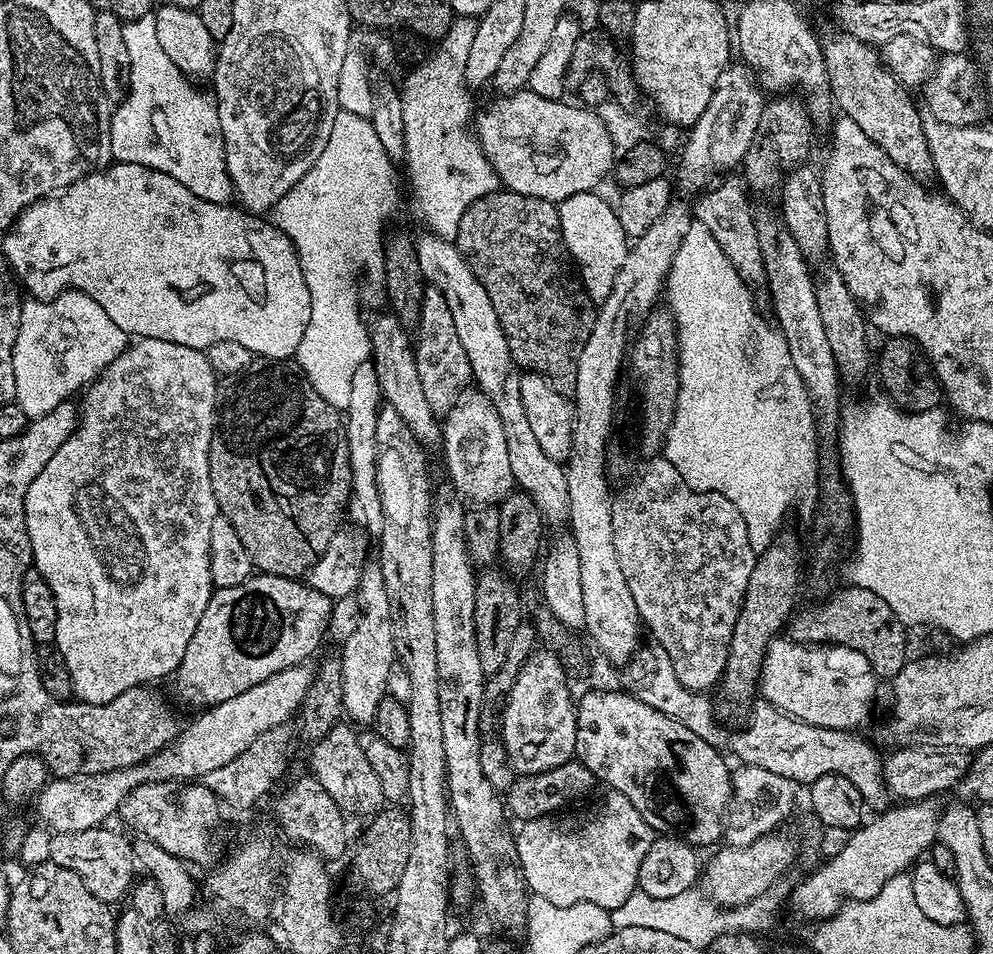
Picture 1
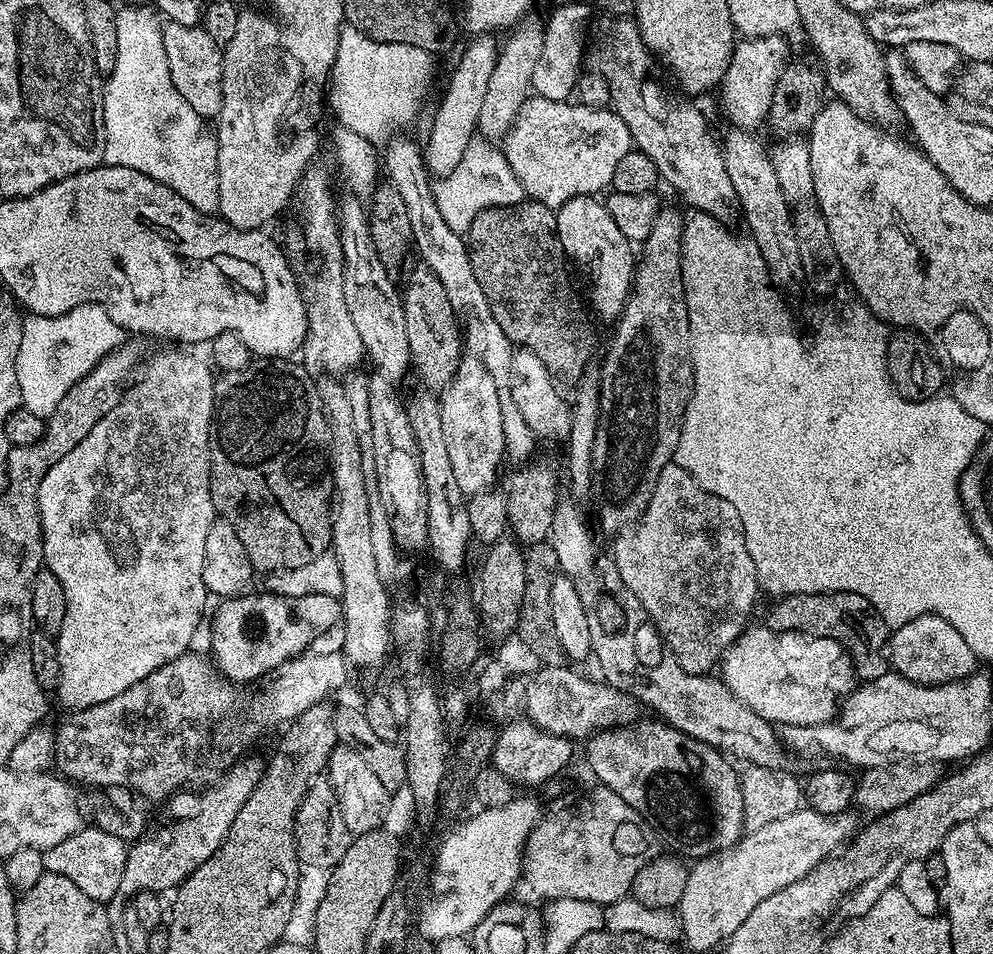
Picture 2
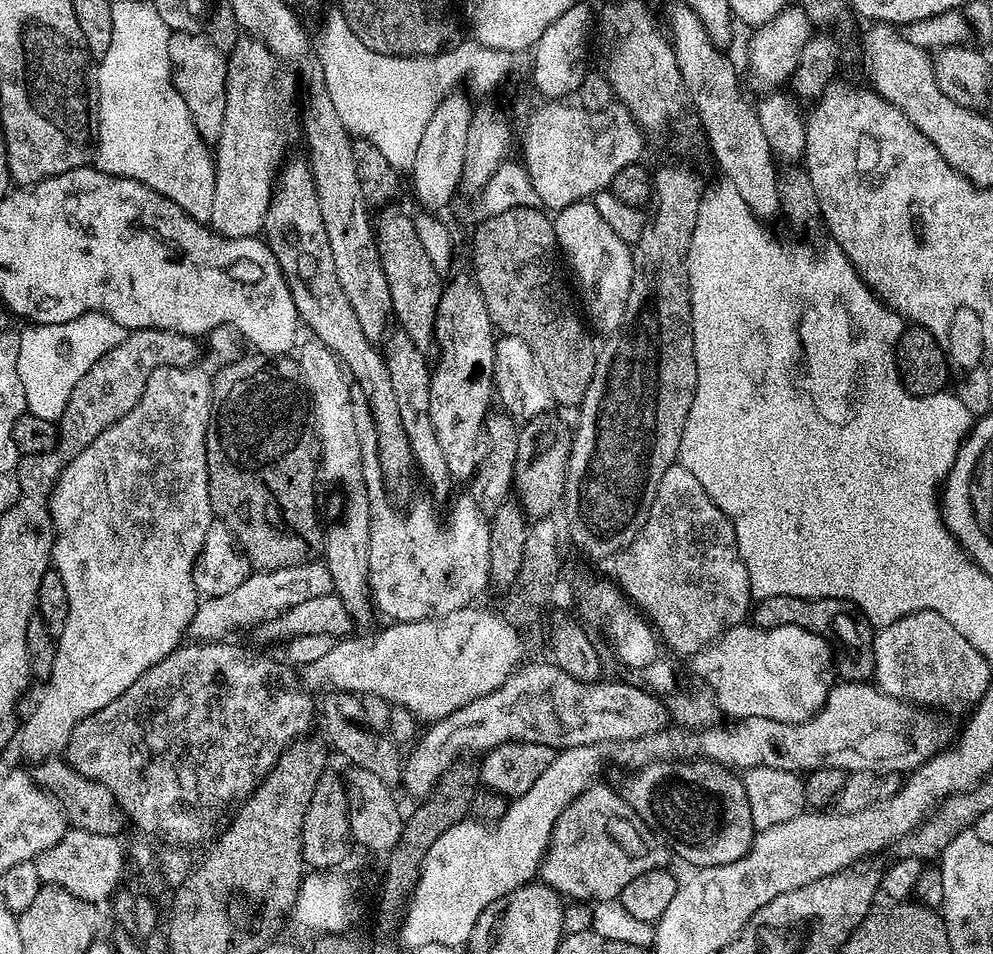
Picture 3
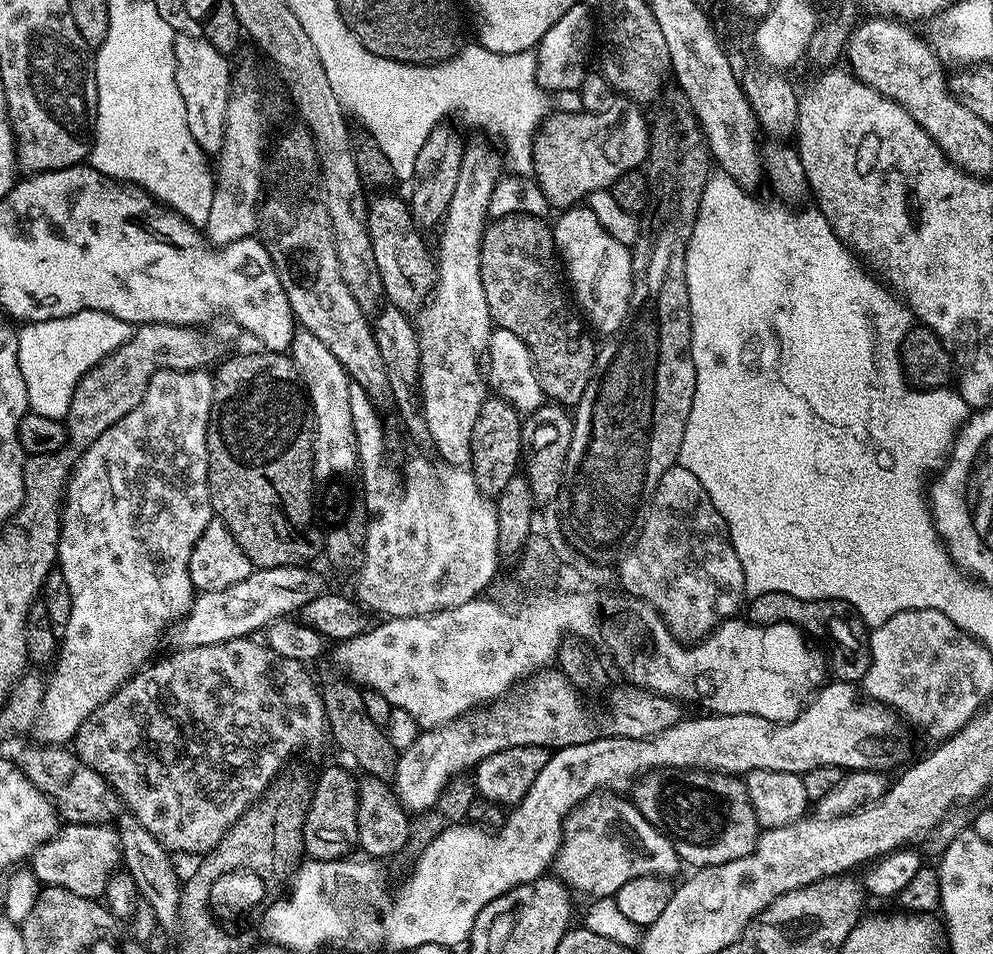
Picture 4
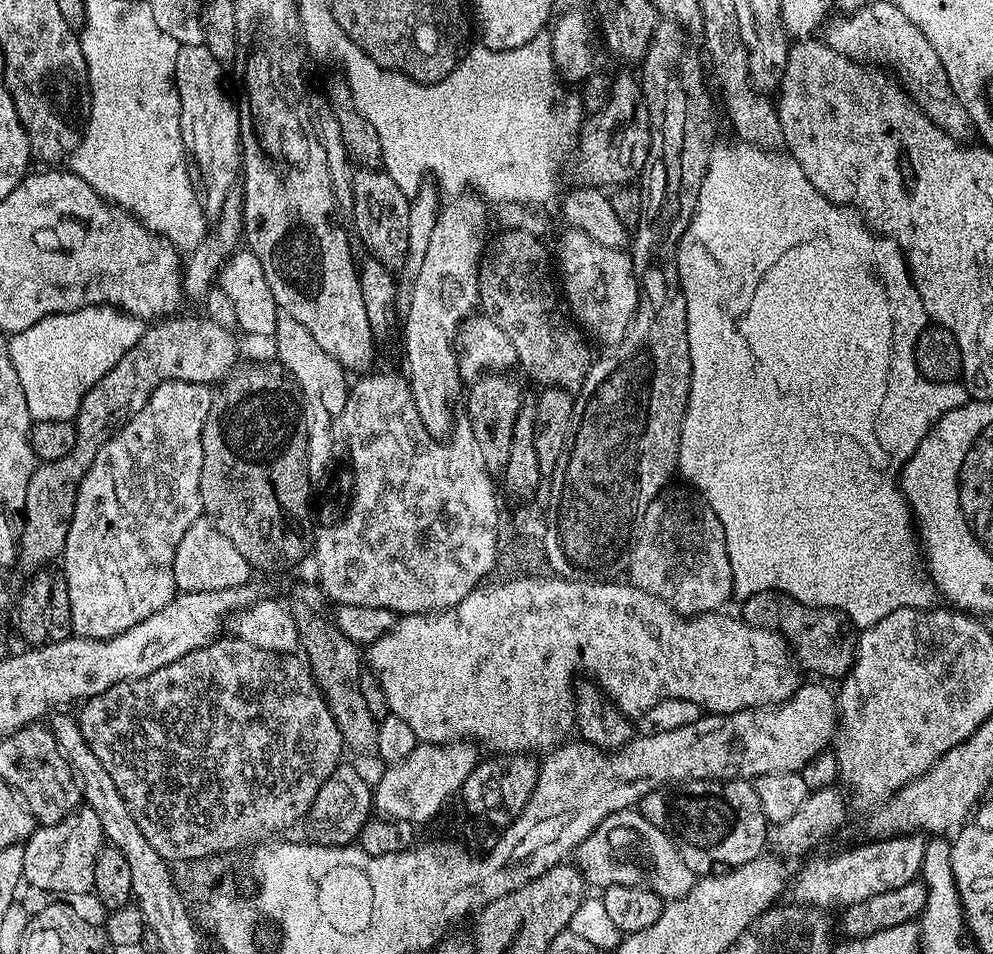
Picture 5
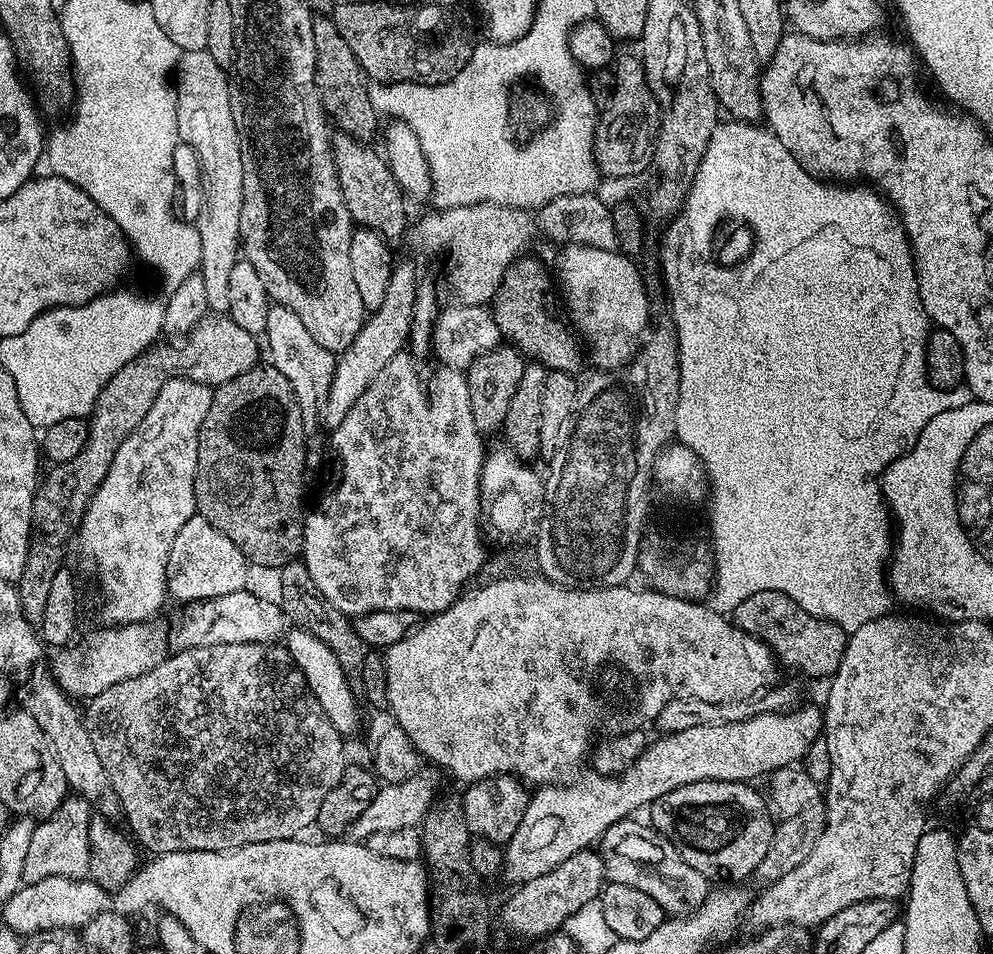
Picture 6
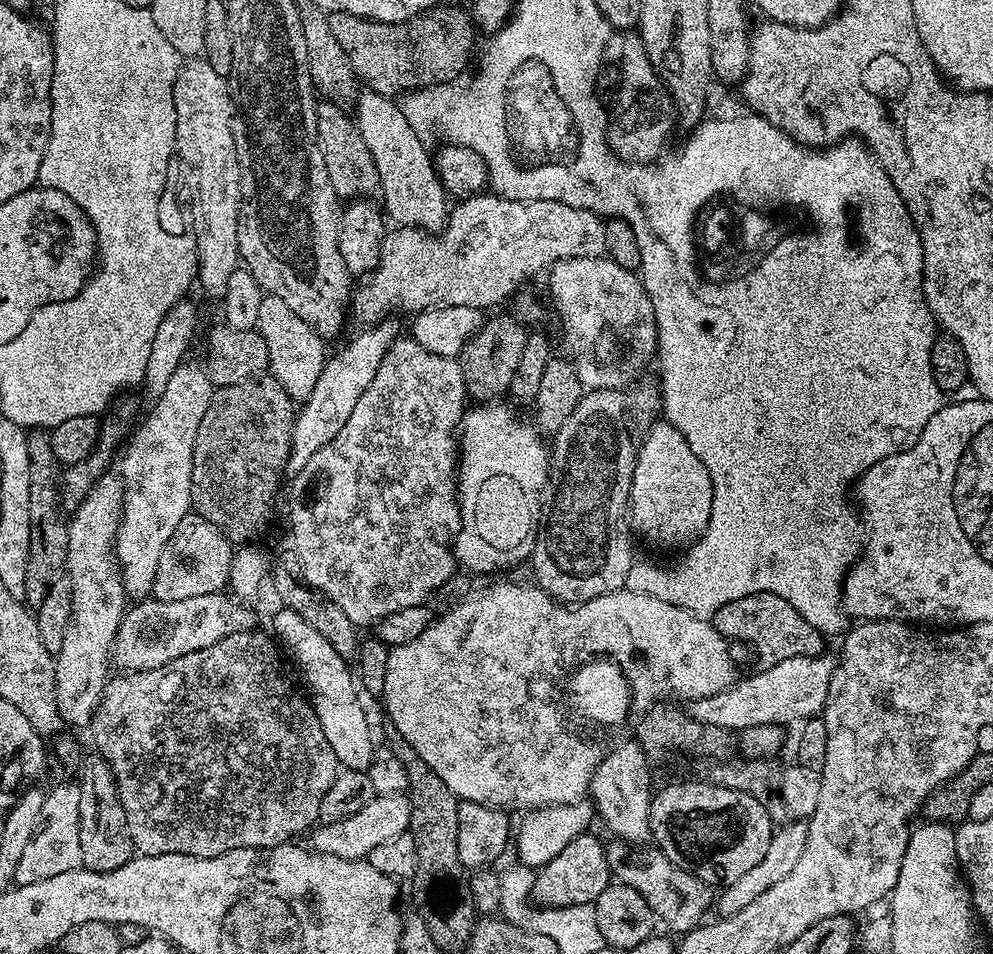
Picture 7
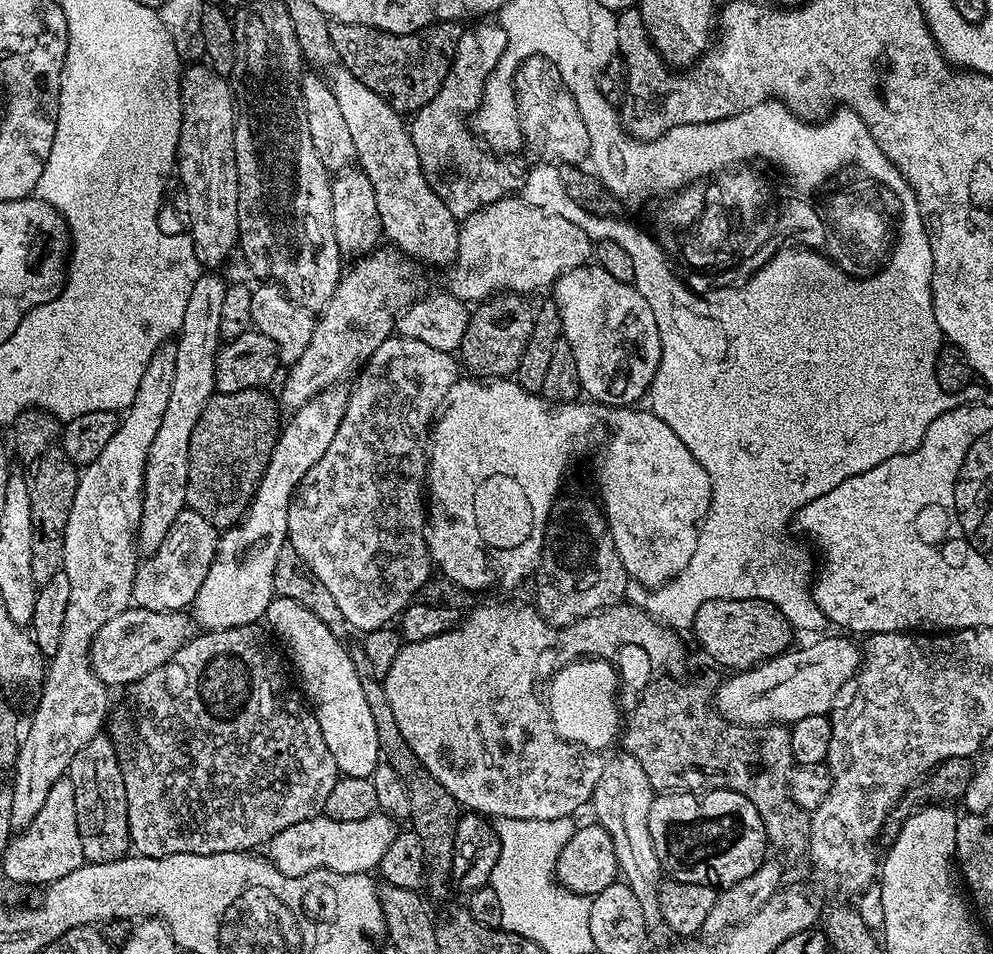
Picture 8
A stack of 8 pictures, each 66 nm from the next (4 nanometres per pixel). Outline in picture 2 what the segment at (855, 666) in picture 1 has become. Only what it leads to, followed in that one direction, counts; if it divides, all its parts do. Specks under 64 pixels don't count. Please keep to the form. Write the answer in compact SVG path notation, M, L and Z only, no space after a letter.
M752 626L741 632L740 637L724 651L718 672L724 687L732 695L754 714L771 720L776 726L814 726L833 720L844 699L858 684L856 665L834 638L807 636L805 632L775 632L767 626Z

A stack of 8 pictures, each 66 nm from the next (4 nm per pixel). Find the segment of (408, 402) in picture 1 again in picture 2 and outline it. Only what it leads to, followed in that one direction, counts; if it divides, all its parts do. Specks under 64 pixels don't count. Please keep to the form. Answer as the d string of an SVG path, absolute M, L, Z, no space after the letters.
M348 194L344 201L338 204L338 223L340 225L340 245L344 255L344 277L342 278L342 294L346 298L346 310L350 314L350 322L354 322L354 330L358 330L358 338L362 338L364 355L370 361L372 368L382 373L387 380L400 382L407 372L410 372L412 355L410 342L406 342L406 316L401 289L397 281L382 266L382 258L378 258L378 250L374 250L374 242L368 225L369 213L360 205L361 197Z

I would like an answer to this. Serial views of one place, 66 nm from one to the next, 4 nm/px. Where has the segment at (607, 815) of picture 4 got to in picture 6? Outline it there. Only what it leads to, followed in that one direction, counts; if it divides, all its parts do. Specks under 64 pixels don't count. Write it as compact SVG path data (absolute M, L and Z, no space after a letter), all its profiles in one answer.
M629 818L619 820L604 831L598 841L598 851L604 863L605 877L611 883L634 886L634 890L650 894L669 917L687 916L702 906L710 891L710 881L687 864L665 836L644 824L639 824L636 818Z

